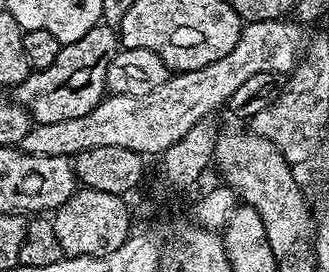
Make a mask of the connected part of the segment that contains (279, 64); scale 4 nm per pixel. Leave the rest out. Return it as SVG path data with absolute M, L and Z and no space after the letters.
M289 18L280 20L268 20L267 22L251 22L242 27L239 34L239 42L235 42L235 47L224 58L219 58L219 62L211 62L211 66L203 66L199 70L190 72L178 72L170 75L163 86L155 86L151 94L135 94L134 96L114 96L106 95L104 100L91 110L91 114L82 114L79 118L67 118L63 122L47 122L46 124L33 124L30 127L27 138L19 146L21 151L36 156L77 156L83 150L95 150L95 146L127 146L127 150L135 150L146 157L156 157L162 152L166 152L195 122L210 117L215 108L220 104L228 105L239 86L243 85L249 78L254 78L255 74L271 74L281 76L292 72L297 61L300 60L303 51L303 36L301 40L302 25Z

